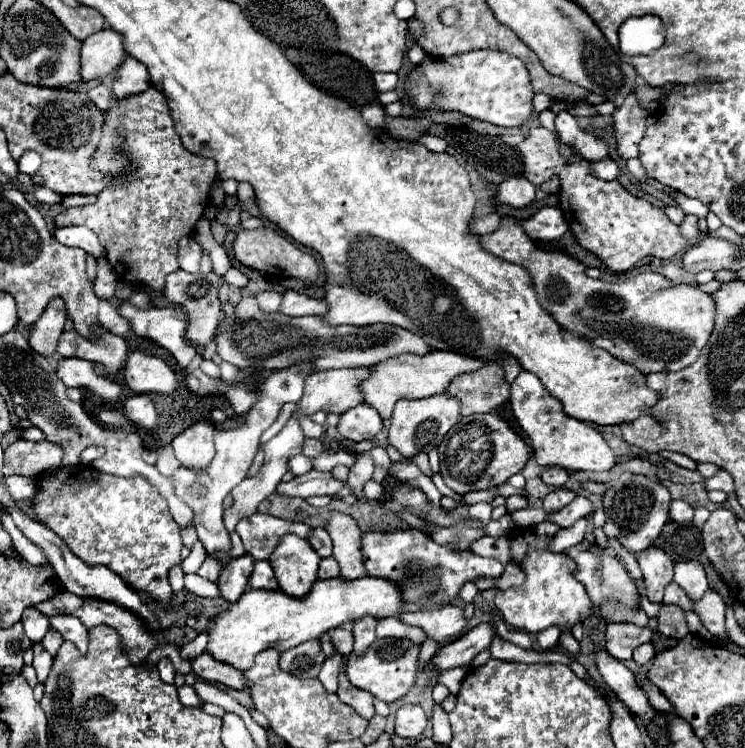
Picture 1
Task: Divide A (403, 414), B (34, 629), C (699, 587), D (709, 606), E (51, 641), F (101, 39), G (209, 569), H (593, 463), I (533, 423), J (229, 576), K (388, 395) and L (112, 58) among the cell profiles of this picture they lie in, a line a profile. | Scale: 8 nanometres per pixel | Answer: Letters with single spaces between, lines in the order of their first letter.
A
B
C
D
E
F L
G
H I
J
K

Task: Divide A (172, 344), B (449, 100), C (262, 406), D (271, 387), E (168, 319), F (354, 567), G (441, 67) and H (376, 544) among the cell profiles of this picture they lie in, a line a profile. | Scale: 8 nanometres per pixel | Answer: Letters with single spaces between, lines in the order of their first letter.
A E
B G
C D
F
H

